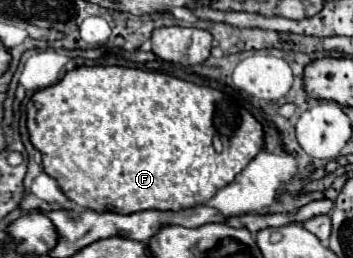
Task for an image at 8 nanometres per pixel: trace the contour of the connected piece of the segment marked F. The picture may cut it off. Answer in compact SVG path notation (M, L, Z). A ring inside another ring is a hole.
M119 65L113 66L80 66L67 71L65 77L47 87L41 89L33 95L33 103L37 107L35 113L29 113L27 119L27 129L29 129L29 139L31 143L41 151L43 155L43 169L47 175L51 175L61 191L75 201L81 207L87 207L91 211L97 213L105 213L105 211L115 211L115 213L137 213L137 211L147 211L147 209L159 209L159 211L179 211L179 209L187 209L187 207L197 207L207 203L221 187L225 187L227 183L231 183L235 179L235 175L263 149L263 129L261 125L257 125L257 121L247 113L247 109L233 105L221 91L211 89L211 87L203 87L203 85L195 85L177 77L171 77L165 73L159 73L155 70L137 69L137 67L124 67ZM213 103L217 103L217 113L215 113L215 133L221 135L223 141L223 151L215 151L211 139L213 139L213 131L209 127L209 115L213 115Z

